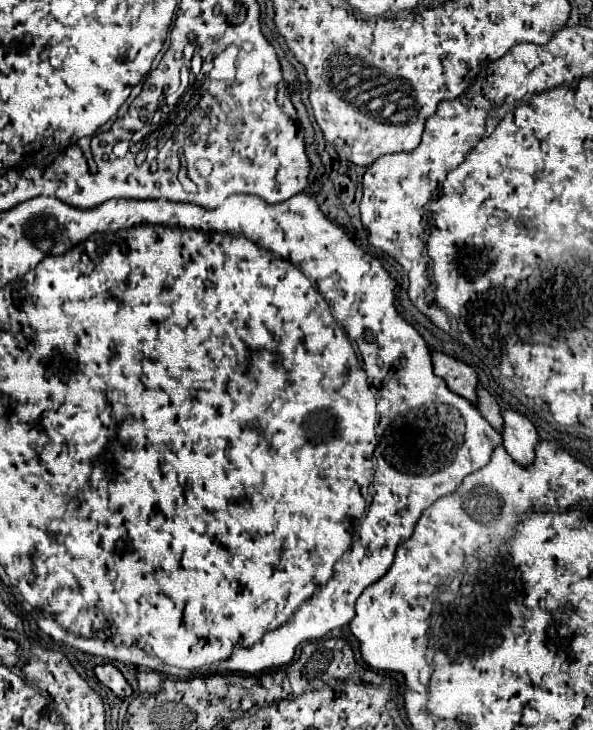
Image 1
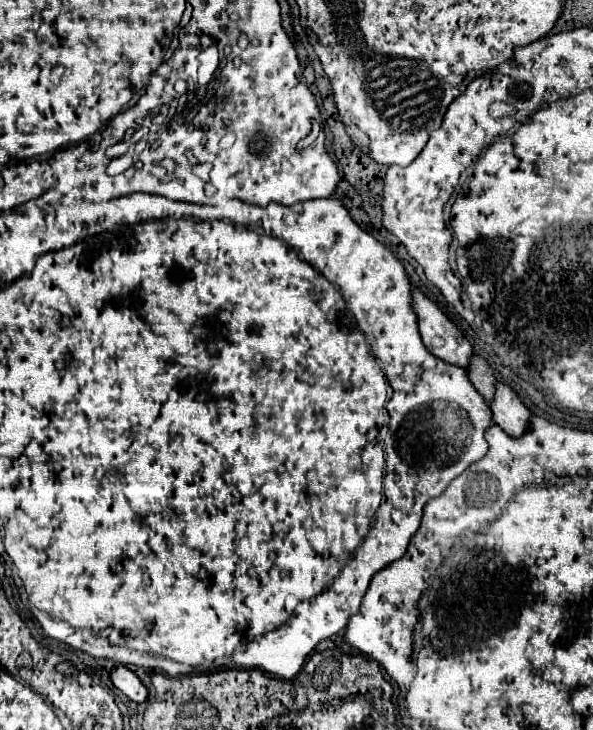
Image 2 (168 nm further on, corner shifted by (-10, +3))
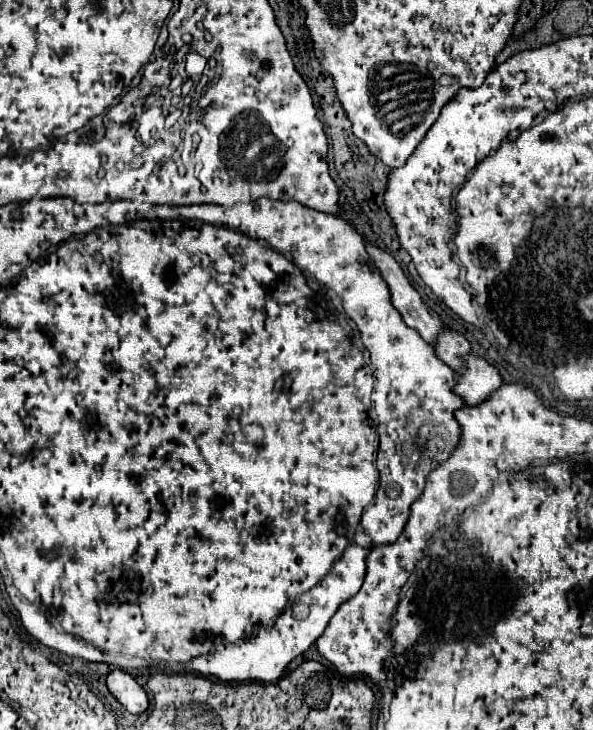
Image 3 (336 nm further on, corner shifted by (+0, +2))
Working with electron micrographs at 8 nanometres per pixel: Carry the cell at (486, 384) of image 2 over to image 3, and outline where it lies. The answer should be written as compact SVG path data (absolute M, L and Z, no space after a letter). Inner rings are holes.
M448 328L444 334L440 334L440 338L438 338L434 348L436 348L438 358L442 362L446 362L456 374L464 372L466 360L462 356L470 354L470 344L462 334L458 334L458 332Z

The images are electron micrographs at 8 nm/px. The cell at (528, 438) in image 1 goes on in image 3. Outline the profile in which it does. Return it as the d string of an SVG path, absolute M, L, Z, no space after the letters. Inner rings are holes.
M470 354L466 358L466 372L458 376L456 394L460 394L466 404L478 406L478 402L490 398L490 394L500 386L502 386L502 378L498 370L490 366L486 360Z

